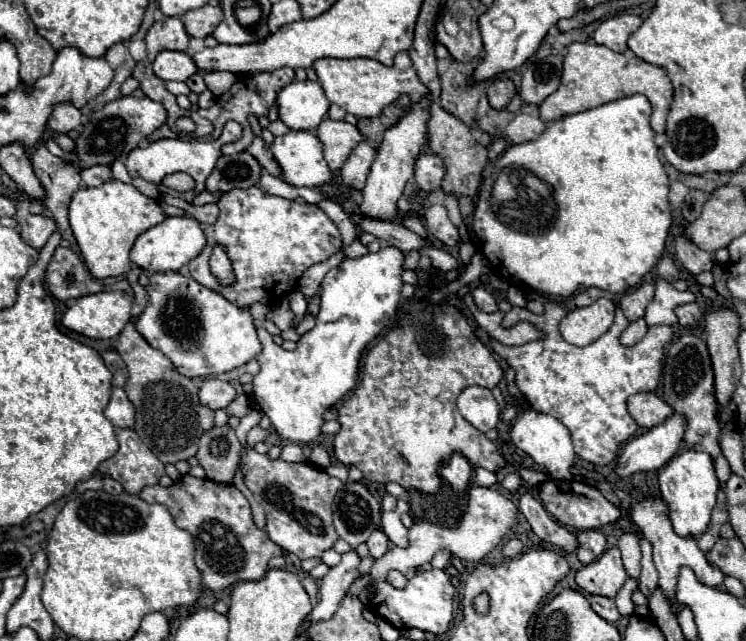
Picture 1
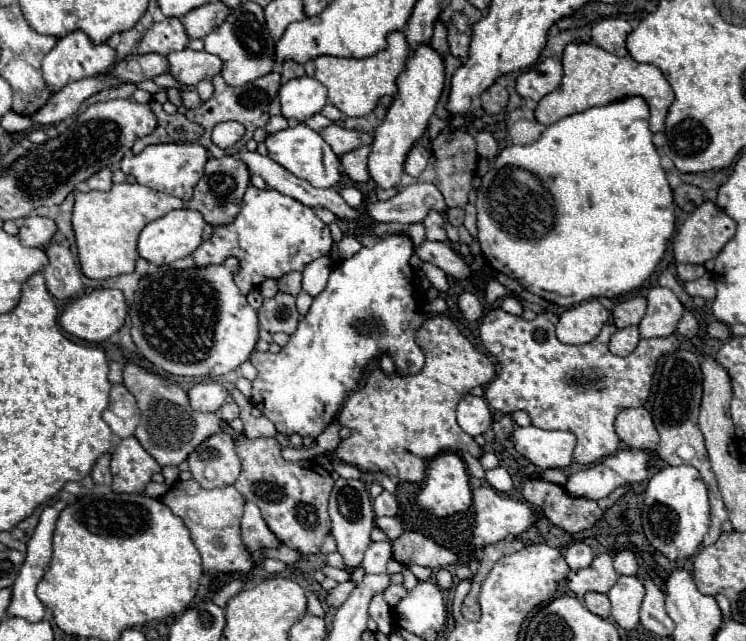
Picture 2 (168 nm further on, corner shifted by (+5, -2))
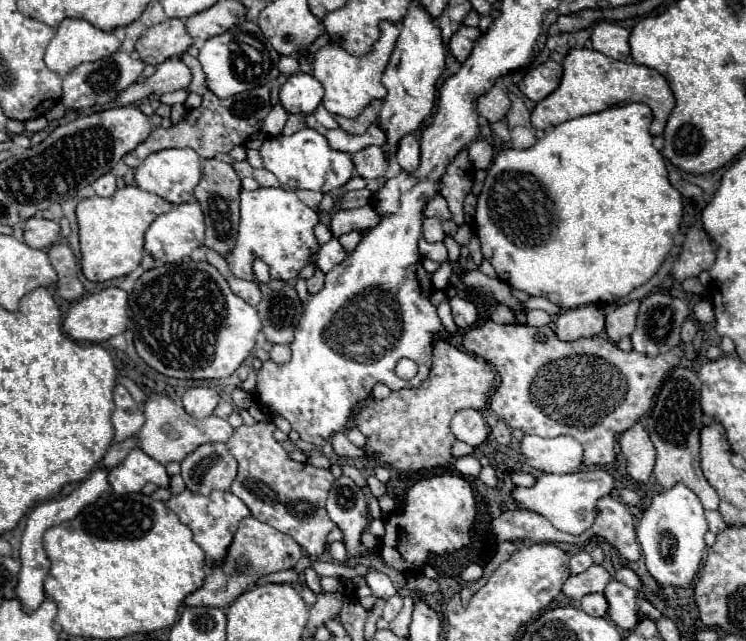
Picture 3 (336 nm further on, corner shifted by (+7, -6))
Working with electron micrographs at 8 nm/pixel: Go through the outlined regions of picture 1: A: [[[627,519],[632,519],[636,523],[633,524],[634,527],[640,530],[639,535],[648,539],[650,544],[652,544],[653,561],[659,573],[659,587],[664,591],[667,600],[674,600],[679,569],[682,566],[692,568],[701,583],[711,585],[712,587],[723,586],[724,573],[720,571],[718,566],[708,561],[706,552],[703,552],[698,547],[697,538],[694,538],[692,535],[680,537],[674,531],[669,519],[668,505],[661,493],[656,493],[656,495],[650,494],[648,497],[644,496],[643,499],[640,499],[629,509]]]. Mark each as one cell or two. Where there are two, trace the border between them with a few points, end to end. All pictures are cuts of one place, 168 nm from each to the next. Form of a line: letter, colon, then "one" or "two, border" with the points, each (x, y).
A: one

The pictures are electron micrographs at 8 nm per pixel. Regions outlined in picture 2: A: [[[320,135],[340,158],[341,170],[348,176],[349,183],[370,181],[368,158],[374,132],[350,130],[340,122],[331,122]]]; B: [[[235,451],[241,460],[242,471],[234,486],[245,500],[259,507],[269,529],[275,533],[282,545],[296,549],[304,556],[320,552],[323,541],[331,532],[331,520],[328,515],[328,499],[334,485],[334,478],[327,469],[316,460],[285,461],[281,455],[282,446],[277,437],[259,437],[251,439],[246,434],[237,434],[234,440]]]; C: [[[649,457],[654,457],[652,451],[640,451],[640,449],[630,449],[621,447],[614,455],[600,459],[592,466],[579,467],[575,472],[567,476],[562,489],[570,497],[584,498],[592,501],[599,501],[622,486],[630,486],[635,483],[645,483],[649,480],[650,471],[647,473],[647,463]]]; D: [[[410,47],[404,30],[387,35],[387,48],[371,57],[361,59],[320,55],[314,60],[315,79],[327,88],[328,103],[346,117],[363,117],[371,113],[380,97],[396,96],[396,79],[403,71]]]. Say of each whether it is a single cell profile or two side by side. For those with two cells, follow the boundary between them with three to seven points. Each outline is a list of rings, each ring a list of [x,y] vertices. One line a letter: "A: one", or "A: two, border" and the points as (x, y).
A: two, border (369, 146), (365, 144), (349, 150), (340, 158)
B: one
C: one
D: one

